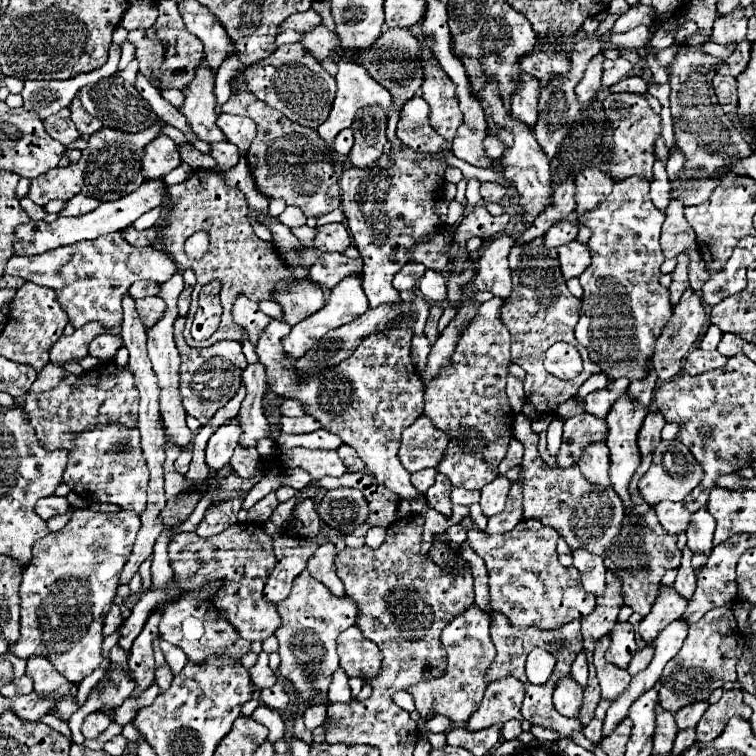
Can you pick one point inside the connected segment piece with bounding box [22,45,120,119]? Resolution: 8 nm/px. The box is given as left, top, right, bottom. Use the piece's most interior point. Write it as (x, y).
(43, 97)

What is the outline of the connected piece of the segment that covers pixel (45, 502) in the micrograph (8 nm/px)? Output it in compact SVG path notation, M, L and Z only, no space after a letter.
M52 495L52 497L40 499L40 501L36 503L36 509L38 509L38 515L48 521L48 519L54 517L54 515L64 515L64 513L72 511L72 505L68 503L66 497L56 497L56 495Z

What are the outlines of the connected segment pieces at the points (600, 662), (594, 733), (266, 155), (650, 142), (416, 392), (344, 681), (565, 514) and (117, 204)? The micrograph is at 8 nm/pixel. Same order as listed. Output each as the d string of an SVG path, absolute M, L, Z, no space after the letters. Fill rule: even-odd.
M610 635L602 637L596 643L596 649L594 649L594 665L596 665L596 677L600 681L602 697L608 699L608 701L616 701L626 691L626 687L630 683L630 675L628 675L628 671L618 669L618 667L606 663L604 653L608 649L608 645L610 645Z
M594 717L594 719L584 727L584 735L586 735L592 743L600 743L600 739L602 739L602 721Z
M234 91L222 111L250 117L258 127L258 135L254 137L246 159L260 193L272 199L284 199L286 205L300 207L306 217L320 217L340 207L334 157L326 153L326 141L316 129L288 121L280 111L274 111L272 107L266 107L266 103L254 99L250 91Z
M610 93L604 99L604 111L608 115L612 127L612 161L610 161L610 177L614 181L624 181L626 177L638 175L646 181L652 181L652 165L654 165L654 141L662 133L662 119L652 111L644 95L638 93Z
M270 319L270 323L266 325L266 329L262 331L258 343L256 343L256 353L260 357L260 363L266 365L266 373L268 373L268 385L272 387L272 391L276 395L284 395L288 399L298 399L304 407L306 413L312 415L316 421L320 421L320 425L324 429L328 429L330 433L336 435L344 435L344 443L354 447L358 457L366 463L366 469L378 479L378 483L386 485L390 491L394 491L400 499L406 501L416 501L416 499L424 499L426 497L422 493L418 493L418 489L410 483L410 473L402 467L402 463L398 461L398 439L400 433L414 423L414 419L418 419L422 415L422 383L416 375L416 367L412 363L410 357L410 339L412 339L412 329L394 329L388 333L372 333L366 339L362 339L360 347L356 347L356 351L352 353L352 357L348 357L346 361L338 363L336 367L330 367L318 375L306 377L304 381L300 381L300 377L294 371L294 359L286 359L282 353L282 337L290 333L290 323L286 321L278 321L278 319Z
M338 669L334 671L334 677L332 677L332 683L330 683L330 689L328 689L328 699L330 703L336 703L336 701L350 701L352 695L350 695L350 685L348 685L348 675Z
M518 413L514 419L514 437L524 443L524 517L542 519L548 527L554 527L568 543L572 551L586 549L604 557L618 537L624 521L624 507L618 495L608 489L594 487L580 473L580 467L550 469L538 455L538 435L530 429L532 419L526 413Z
M154 179L154 181L144 181L136 191L124 195L122 199L100 203L98 209L94 209L82 217L58 217L54 223L30 221L30 223L18 227L16 239L14 239L14 253L16 255L38 255L38 253L46 253L50 249L62 247L62 245L78 243L84 239L96 239L98 235L106 235L110 231L122 231L128 225L132 225L142 213L162 205L162 201L164 201L164 183L160 179Z

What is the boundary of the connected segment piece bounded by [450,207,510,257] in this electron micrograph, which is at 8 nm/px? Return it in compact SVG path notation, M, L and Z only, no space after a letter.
M486 207L470 209L470 213L466 217L462 217L462 221L458 223L458 227L454 231L454 243L450 249L450 257L454 257L458 253L458 249L466 249L466 241L470 237L492 239L492 237L504 233L508 221L510 221L510 215L506 215L506 213L500 217L492 217L486 211Z

